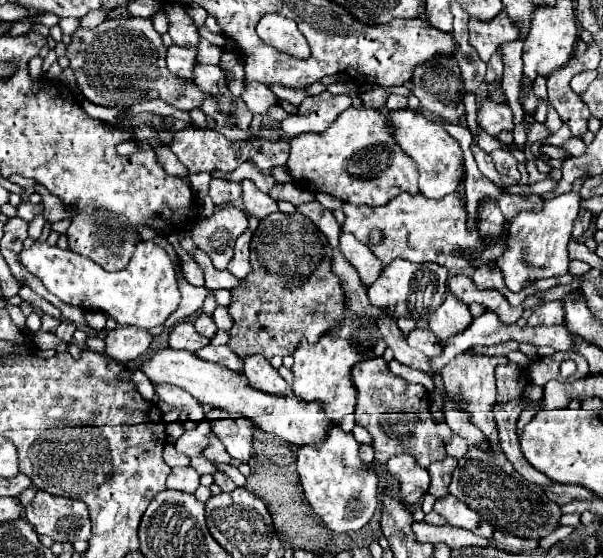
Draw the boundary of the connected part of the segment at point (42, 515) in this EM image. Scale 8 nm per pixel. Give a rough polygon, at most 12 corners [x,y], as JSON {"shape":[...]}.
{"shape":[[36,492],[24,520],[54,542],[90,538],[82,500]]}

